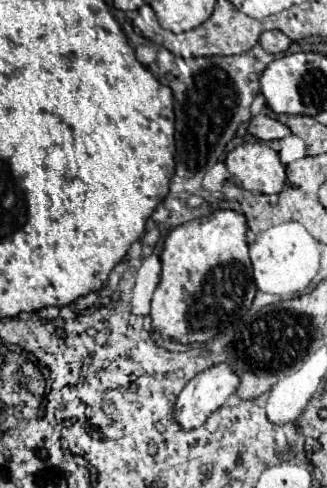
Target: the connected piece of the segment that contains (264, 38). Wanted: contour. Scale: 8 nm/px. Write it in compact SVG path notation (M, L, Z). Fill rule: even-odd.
M264 31L260 35L260 45L264 51L276 55L276 53L284 53L288 49L290 39L282 31Z

